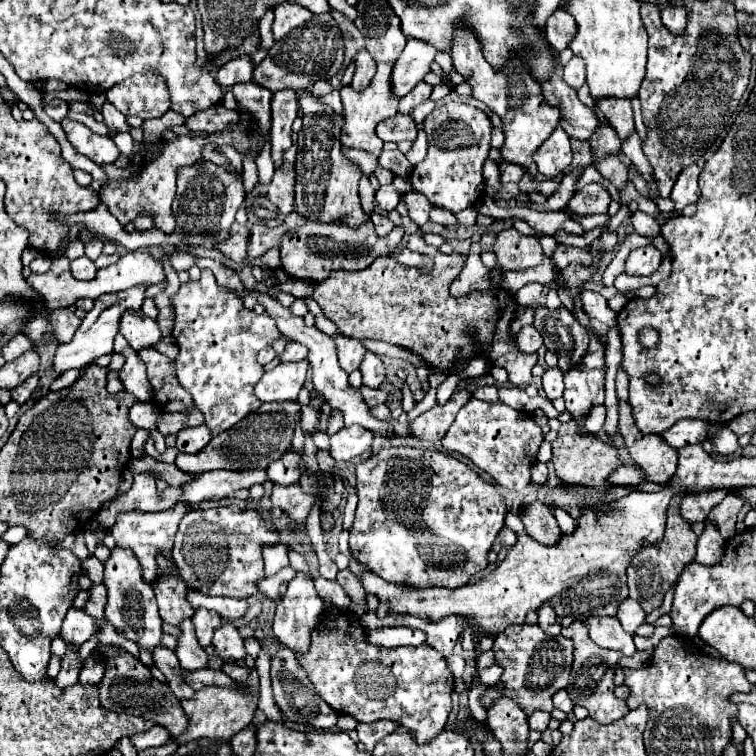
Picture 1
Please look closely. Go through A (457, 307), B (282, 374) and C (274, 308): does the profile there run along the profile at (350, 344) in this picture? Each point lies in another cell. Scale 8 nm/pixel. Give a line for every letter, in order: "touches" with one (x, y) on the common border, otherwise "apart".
A: touches (352, 336)
B: apart
C: touches (337, 356)

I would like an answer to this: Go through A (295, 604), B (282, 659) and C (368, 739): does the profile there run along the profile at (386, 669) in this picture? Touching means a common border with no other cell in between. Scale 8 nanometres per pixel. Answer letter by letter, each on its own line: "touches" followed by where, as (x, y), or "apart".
A: touches (310, 633)
B: touches (313, 685)
C: touches (381, 719)

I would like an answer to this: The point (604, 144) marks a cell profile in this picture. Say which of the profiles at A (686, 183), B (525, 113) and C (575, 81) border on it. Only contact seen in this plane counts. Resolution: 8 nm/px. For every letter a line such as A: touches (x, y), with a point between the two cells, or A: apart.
A: apart
B: apart
C: apart

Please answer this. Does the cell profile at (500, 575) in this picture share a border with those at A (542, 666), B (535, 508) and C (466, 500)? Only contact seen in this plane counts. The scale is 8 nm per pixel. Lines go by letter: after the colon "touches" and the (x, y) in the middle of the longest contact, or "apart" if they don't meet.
A: touches (510, 625)
B: touches (536, 539)
C: touches (445, 586)

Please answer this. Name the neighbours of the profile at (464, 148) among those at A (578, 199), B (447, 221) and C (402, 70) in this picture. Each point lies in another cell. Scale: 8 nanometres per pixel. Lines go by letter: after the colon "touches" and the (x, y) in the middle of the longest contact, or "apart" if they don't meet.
A: apart
B: touches (444, 208)
C: apart

